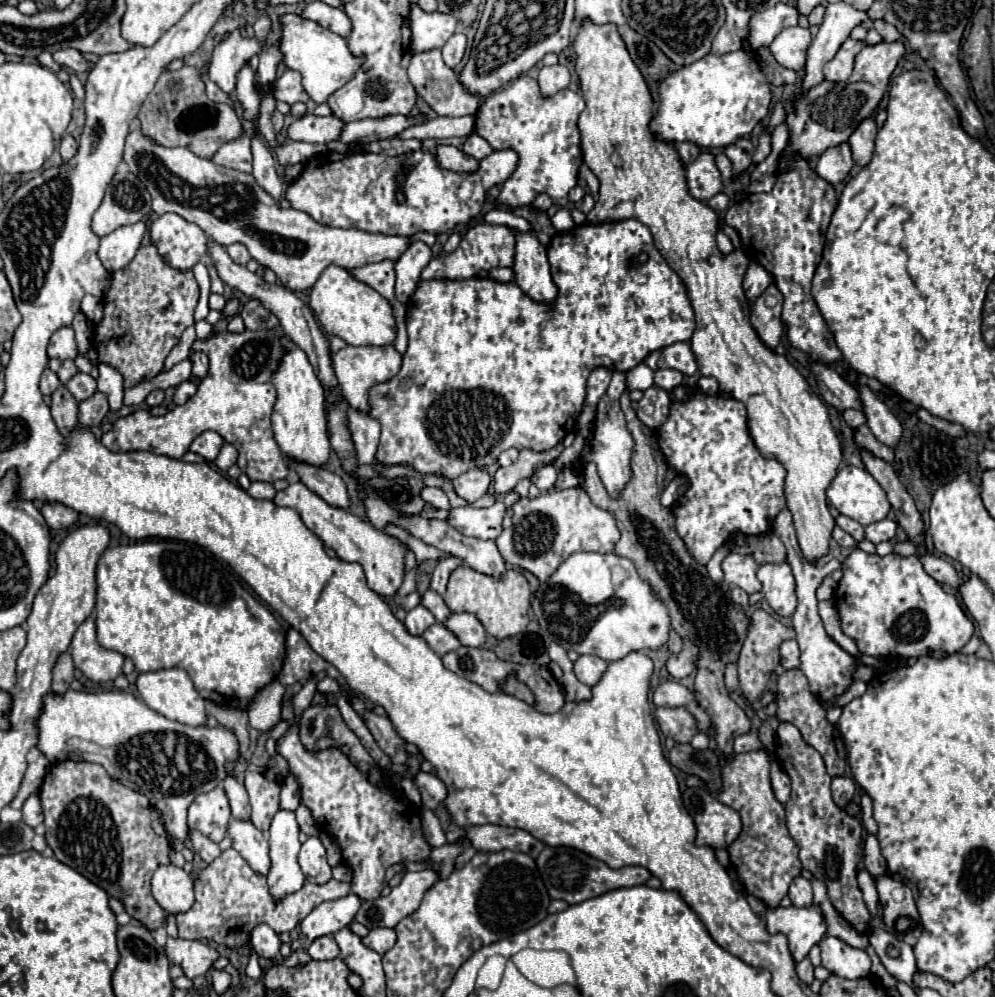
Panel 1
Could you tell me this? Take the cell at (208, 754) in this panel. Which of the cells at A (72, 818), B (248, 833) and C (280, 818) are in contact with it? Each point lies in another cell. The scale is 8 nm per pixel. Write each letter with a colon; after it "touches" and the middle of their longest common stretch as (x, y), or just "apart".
A: touches (123, 785)
B: apart
C: apart

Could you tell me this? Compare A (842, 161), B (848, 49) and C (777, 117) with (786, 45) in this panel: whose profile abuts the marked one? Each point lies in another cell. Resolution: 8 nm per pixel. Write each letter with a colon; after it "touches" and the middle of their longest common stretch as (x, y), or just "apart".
A: apart
B: apart
C: apart

